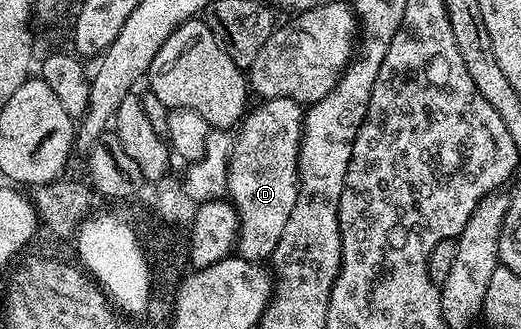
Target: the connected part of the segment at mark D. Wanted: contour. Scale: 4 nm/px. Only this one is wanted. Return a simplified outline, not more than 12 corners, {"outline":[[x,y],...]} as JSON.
{"outline":[[263,100],[226,191],[237,256],[262,263],[296,207],[304,109]]}

